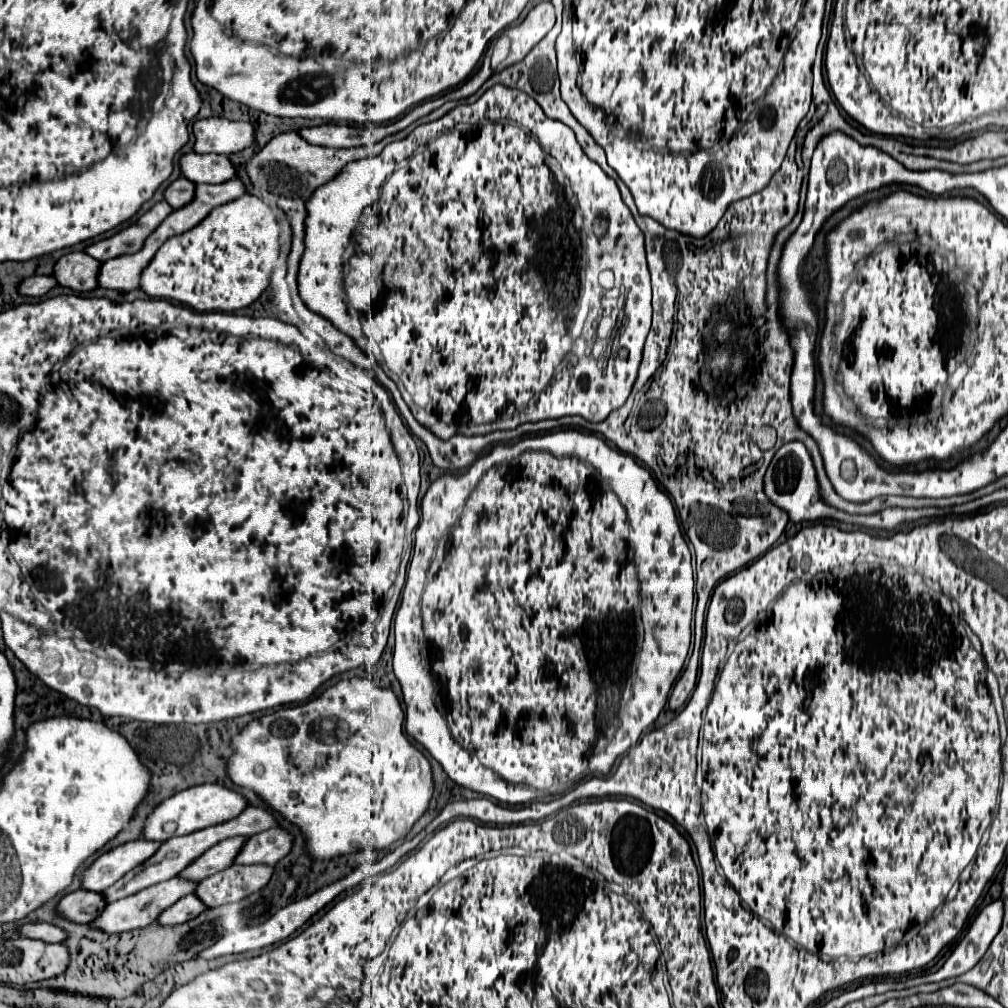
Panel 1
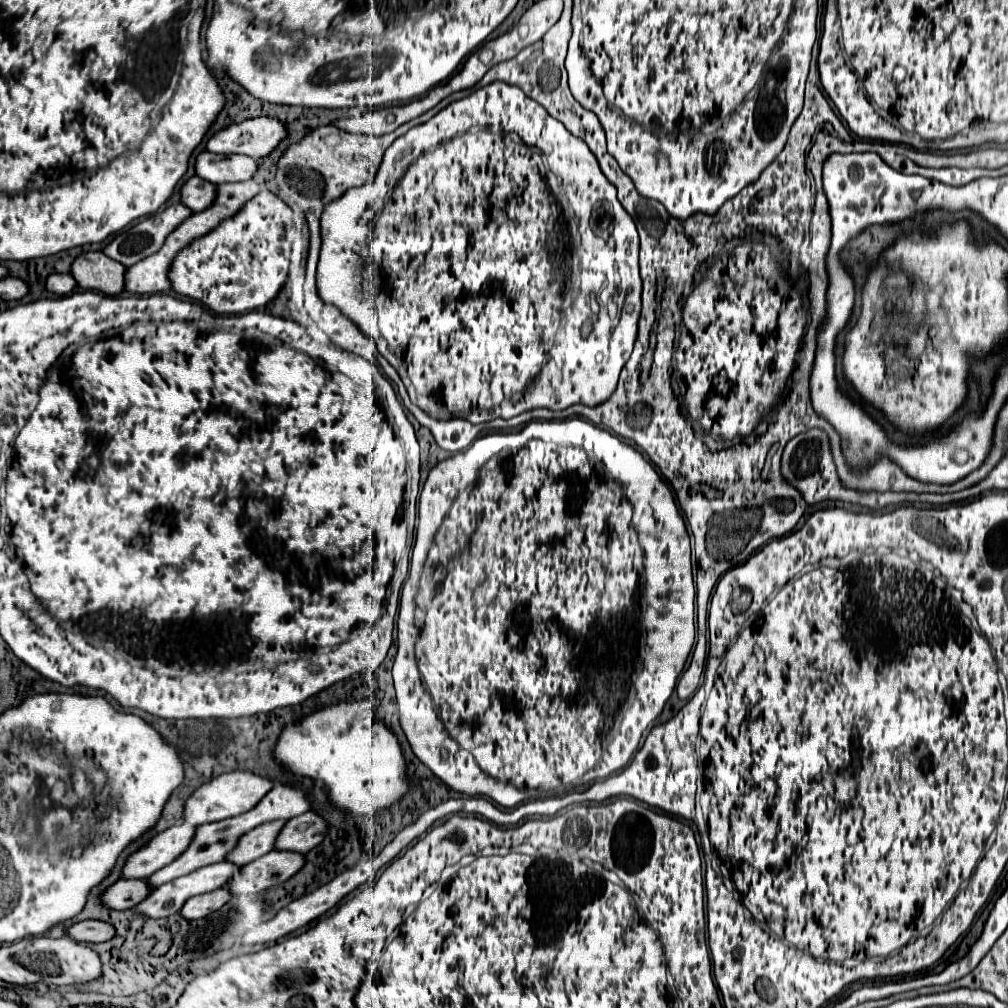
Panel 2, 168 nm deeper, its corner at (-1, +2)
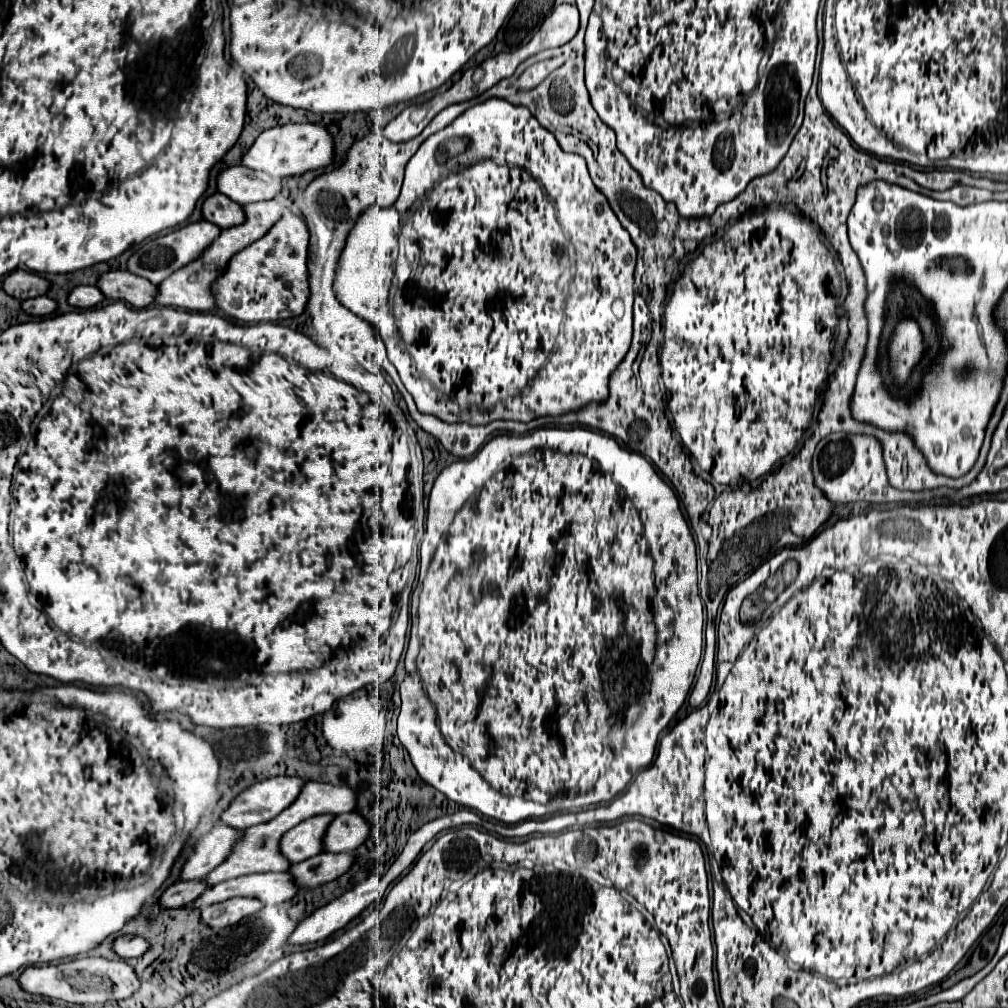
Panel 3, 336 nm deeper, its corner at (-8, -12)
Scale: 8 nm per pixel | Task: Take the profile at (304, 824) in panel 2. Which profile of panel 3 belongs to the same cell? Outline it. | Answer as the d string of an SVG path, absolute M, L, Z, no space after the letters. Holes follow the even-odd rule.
M356 813L336 815L322 837L324 853L342 853L358 849L370 831L370 823Z

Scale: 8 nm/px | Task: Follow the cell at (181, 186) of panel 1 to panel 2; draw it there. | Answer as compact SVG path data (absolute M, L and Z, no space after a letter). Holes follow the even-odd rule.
M191 177L181 189L181 199L183 205L187 205L191 211L197 213L199 209L207 209L215 201L215 193L217 193L217 185L201 177Z

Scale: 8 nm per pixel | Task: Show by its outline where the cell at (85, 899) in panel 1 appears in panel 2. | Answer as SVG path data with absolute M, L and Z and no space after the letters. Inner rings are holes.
M121 879L105 891L103 901L113 909L131 909L133 905L139 905L149 893L151 887L147 879Z

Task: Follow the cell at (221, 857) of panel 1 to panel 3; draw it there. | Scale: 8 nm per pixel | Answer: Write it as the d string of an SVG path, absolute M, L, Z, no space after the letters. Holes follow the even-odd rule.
M318 815L286 831L286 835L282 835L282 855L286 855L290 863L300 863L322 853L322 835L332 819L330 815Z

